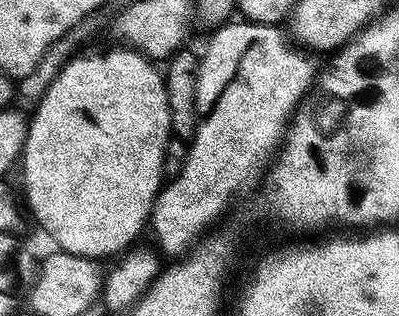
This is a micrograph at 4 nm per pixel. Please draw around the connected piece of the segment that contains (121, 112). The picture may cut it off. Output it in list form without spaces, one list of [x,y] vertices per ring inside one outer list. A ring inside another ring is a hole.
[[[116,49],[117,51],[97,51],[94,55],[81,55],[69,60],[65,64],[65,68],[57,74],[51,81],[49,88],[43,93],[43,97],[35,104],[34,115],[29,119],[29,132],[27,133],[27,141],[25,142],[25,150],[23,152],[23,167],[25,163],[25,199],[29,202],[29,207],[33,210],[35,218],[41,222],[41,227],[50,235],[51,238],[57,242],[56,246],[63,251],[70,251],[72,255],[86,255],[89,259],[96,259],[98,261],[104,260],[104,255],[116,256],[118,253],[124,252],[126,248],[134,242],[133,238],[140,233],[141,230],[146,230],[147,224],[150,222],[153,214],[153,203],[157,199],[157,192],[163,186],[163,172],[165,170],[165,147],[171,138],[171,128],[169,125],[169,106],[167,105],[167,93],[165,92],[165,80],[160,70],[156,71],[154,64],[145,56],[140,55],[138,51],[130,51],[128,49]]]

